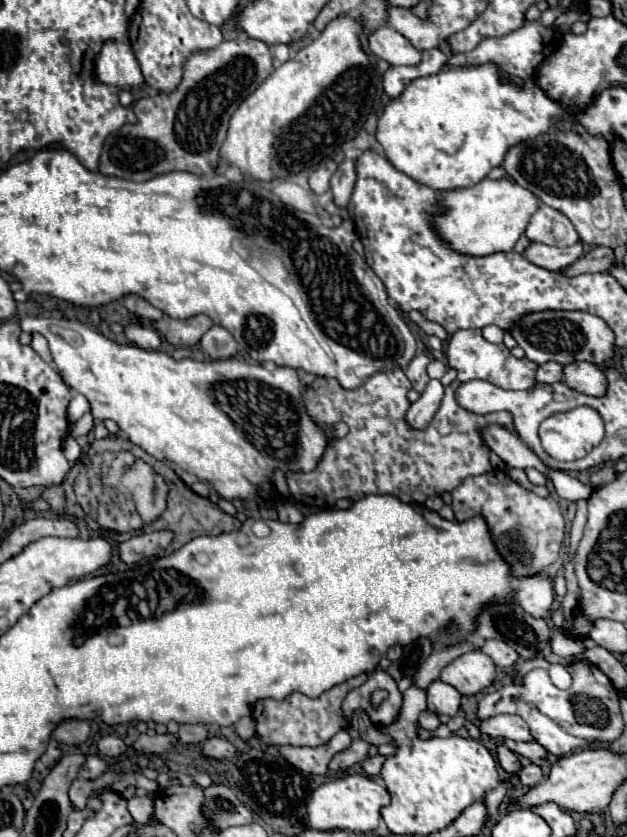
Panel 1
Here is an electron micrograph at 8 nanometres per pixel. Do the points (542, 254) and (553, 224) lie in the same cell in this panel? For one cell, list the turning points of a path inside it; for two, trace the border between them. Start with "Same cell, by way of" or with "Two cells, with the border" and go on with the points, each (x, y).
Two cells, with the border (531, 242), (545, 243), (546, 245), (551, 245), (554, 247), (566, 248), (575, 245), (576, 243), (578, 243), (578, 241), (581, 241)

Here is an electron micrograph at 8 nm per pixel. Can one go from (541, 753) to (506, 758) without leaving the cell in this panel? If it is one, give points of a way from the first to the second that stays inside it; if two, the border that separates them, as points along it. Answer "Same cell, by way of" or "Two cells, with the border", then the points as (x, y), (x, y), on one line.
Two cells, with the border (504, 742), (514, 753), (517, 753), (519, 756)

